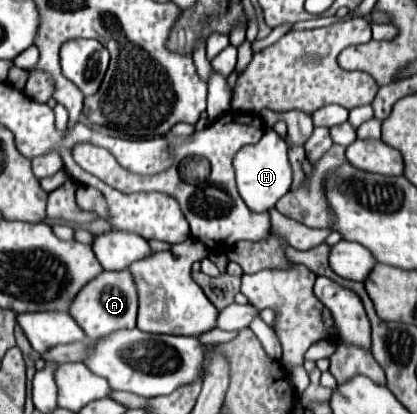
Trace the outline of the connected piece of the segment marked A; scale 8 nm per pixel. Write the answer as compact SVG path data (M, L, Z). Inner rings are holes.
M129 269L123 271L103 271L91 279L69 305L69 315L79 323L91 341L97 341L117 329L133 329L137 319L137 289Z

